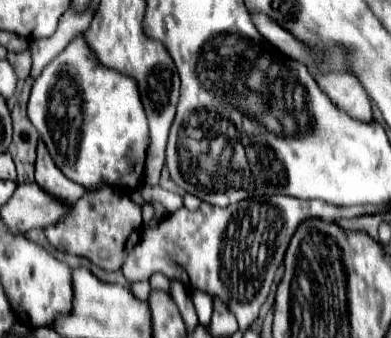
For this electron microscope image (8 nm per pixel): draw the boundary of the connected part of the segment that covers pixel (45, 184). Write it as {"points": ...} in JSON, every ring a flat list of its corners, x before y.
{"points":[[42,141,38,143,36,183,42,191,46,191,50,197,54,197,56,201,60,201,68,207,74,205,84,195,82,187,78,187,76,183,70,183,70,179,66,179,66,175,62,175,62,171,58,171,58,167,54,167,54,161,50,159,46,145]]}

